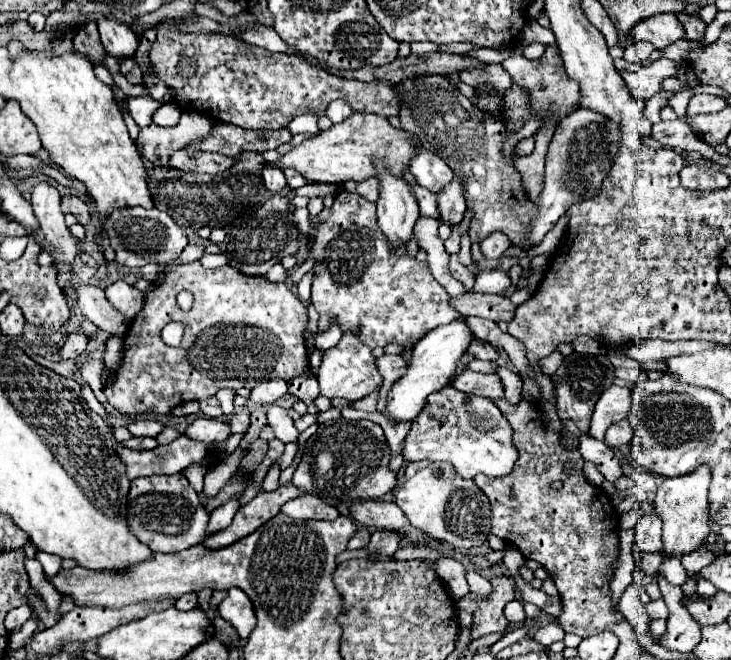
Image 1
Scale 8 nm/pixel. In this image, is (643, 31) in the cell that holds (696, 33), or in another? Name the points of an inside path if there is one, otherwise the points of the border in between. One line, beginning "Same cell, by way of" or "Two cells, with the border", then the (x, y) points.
Two cells, with the border (676, 13), (676, 15), (679, 17), (679, 20), (683, 23), (684, 33), (686, 33), (686, 37)

